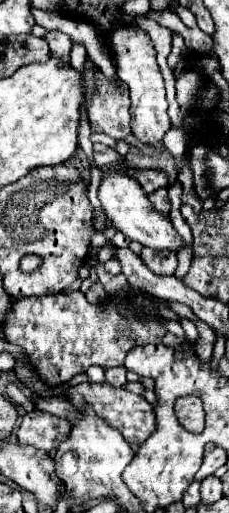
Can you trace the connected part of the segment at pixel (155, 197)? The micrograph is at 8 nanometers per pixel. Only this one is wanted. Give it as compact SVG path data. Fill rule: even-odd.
M158 189L158 191L150 193L148 199L150 199L150 203L154 205L154 209L156 209L158 213L170 217L170 207L172 207L172 205L170 205L170 199L168 199L168 189Z

